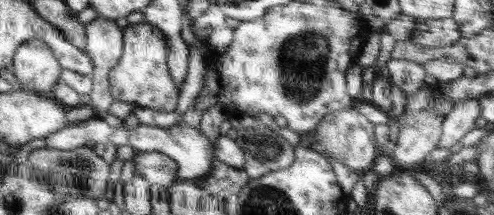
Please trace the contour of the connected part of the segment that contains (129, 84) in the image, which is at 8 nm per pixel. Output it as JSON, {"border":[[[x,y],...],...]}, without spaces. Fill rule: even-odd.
{"border":[[[148,22],[127,25],[122,34],[121,59],[108,72],[110,94],[114,100],[156,111],[175,111],[179,95],[170,75],[164,35]]]}

